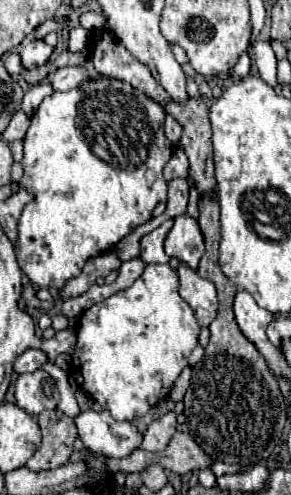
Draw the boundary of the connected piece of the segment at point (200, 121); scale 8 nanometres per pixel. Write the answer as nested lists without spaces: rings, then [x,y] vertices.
[[[189,98],[185,104],[177,102],[167,102],[165,112],[171,114],[181,126],[183,126],[183,136],[179,140],[179,146],[185,148],[185,154],[191,164],[191,178],[201,192],[201,196],[209,198],[209,192],[215,188],[215,168],[213,168],[213,148],[211,148],[211,124],[209,124],[209,110],[201,98]]]

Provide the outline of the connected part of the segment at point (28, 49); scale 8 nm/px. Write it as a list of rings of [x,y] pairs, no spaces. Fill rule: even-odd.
[[[43,40],[29,42],[19,50],[21,60],[23,60],[23,68],[27,68],[27,70],[45,64],[53,52],[55,52],[55,46],[47,46]]]

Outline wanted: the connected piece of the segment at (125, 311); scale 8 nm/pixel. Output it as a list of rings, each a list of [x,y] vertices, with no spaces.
[[[147,264],[143,276],[135,280],[133,286],[109,296],[99,304],[93,304],[81,316],[77,344],[71,354],[73,378],[79,388],[101,404],[101,408],[109,410],[115,420],[133,420],[145,416],[151,406],[165,398],[197,346],[199,324],[191,306],[179,296],[177,288],[177,270],[173,270],[169,264]]]

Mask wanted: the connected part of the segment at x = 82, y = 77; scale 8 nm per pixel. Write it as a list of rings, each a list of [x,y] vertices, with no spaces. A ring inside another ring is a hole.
[[[69,66],[69,68],[59,68],[51,80],[53,88],[59,92],[69,92],[81,84],[89,82],[87,70],[83,66]]]

